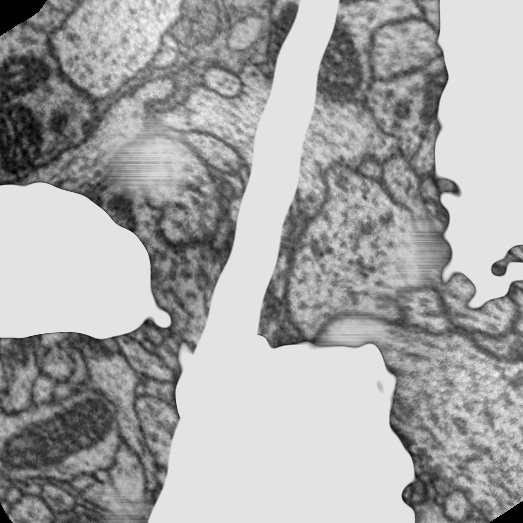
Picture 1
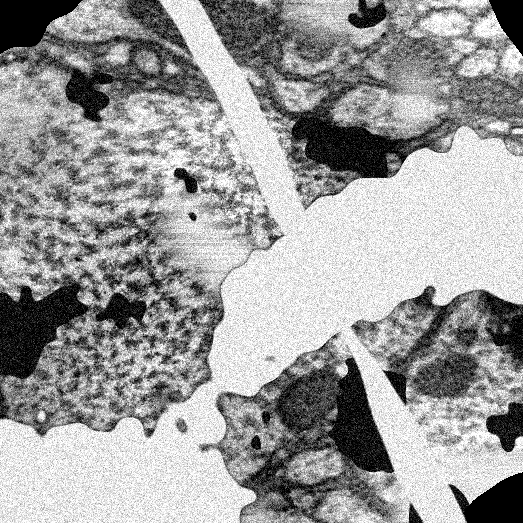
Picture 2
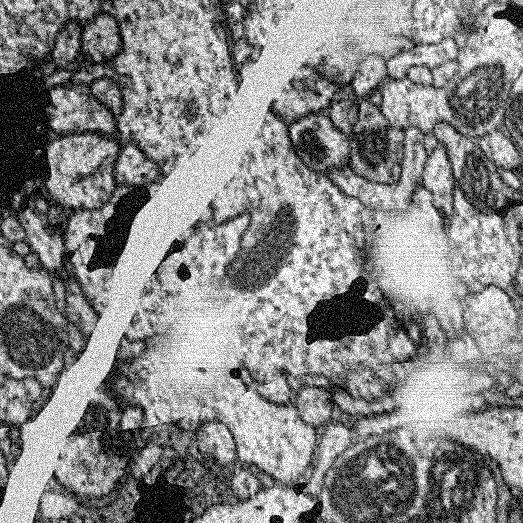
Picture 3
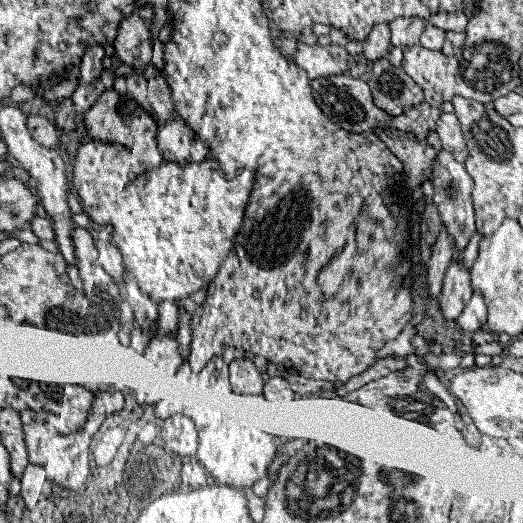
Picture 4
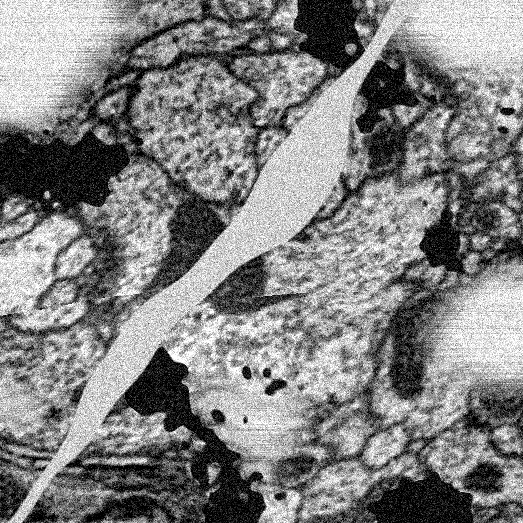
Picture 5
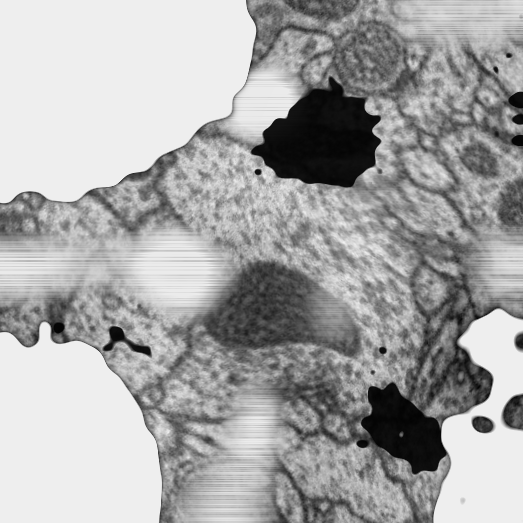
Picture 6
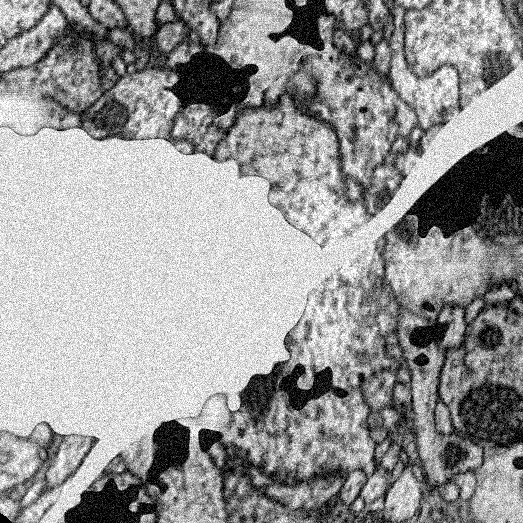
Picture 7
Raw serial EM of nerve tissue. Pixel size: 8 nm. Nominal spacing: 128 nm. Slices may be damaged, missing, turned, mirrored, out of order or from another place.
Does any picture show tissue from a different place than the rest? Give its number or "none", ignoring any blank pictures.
2

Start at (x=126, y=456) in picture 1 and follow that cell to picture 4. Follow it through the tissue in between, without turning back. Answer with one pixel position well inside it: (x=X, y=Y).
(x=450, y=131)

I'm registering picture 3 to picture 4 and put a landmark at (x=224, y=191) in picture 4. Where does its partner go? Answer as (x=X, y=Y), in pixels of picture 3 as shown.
(x=210, y=239)

